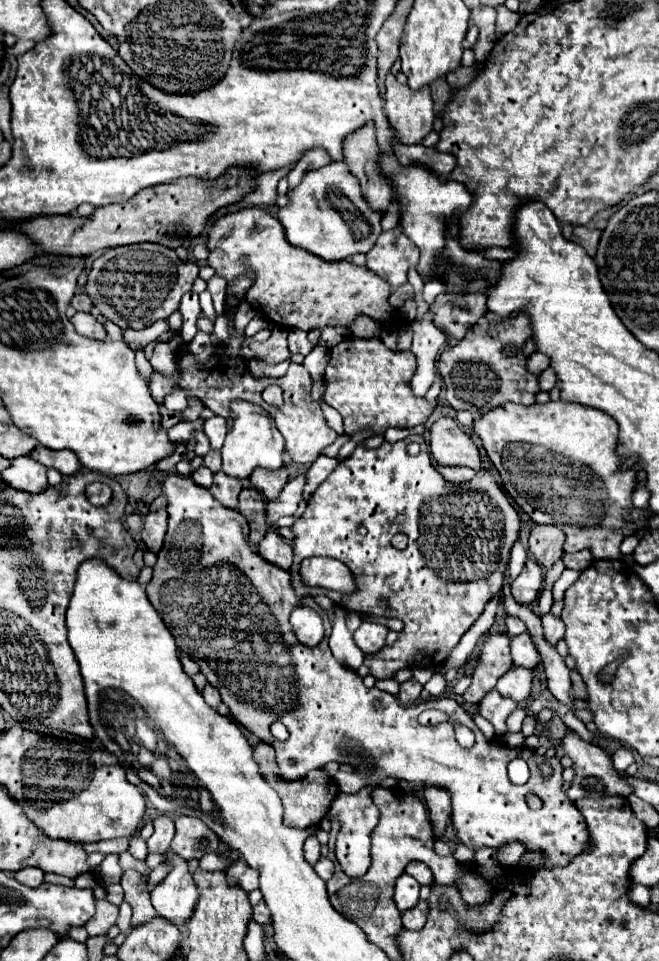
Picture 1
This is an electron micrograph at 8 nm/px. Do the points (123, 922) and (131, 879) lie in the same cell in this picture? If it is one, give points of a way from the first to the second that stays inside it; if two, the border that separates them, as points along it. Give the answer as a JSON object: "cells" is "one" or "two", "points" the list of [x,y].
{"cells":"two","points":[[125,901],[128,902],[128,904],[130,904],[133,910],[131,928]]}

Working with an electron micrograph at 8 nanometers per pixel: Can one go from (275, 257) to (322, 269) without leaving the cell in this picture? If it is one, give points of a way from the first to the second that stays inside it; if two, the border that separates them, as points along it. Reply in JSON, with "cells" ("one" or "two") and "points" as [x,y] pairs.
{"cells":"one","points":[[298,271]]}

